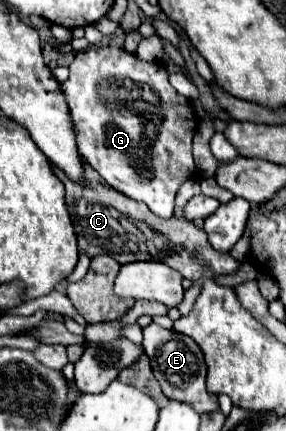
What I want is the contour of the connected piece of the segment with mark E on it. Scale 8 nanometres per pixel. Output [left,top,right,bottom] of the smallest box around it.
[143,323,219,415]

